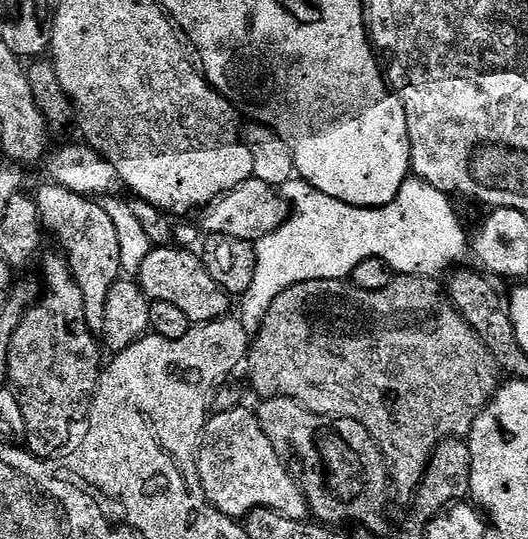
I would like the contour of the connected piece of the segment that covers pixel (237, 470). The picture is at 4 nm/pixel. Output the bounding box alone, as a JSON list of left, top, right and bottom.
[196,408,310,521]

